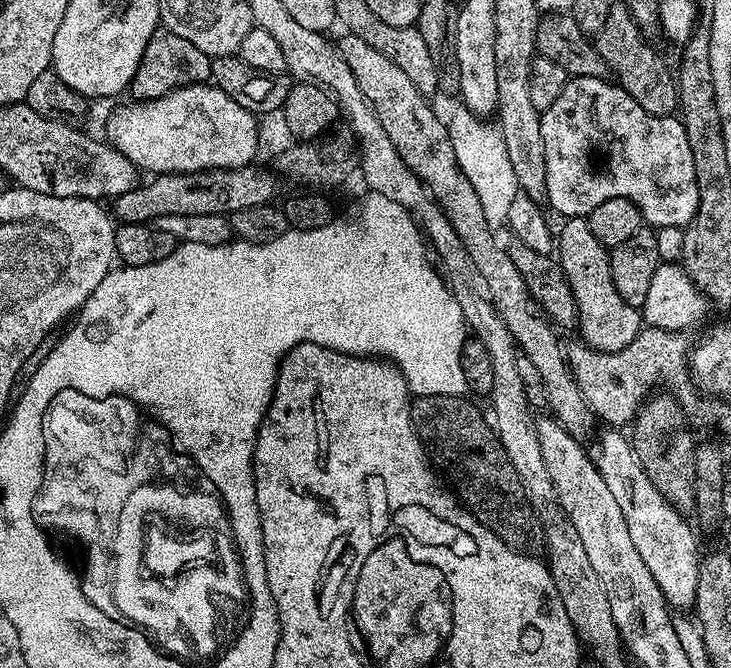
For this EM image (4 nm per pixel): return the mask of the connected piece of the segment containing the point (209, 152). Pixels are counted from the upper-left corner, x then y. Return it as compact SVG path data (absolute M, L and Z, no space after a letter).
M211 83L188 84L185 88L175 88L170 94L166 94L157 100L146 100L143 102L127 102L121 108L116 108L108 116L108 136L113 148L117 148L137 168L148 174L163 174L165 172L205 172L211 168L247 168L253 163L256 151L260 148L260 132L256 129L257 117L247 112L242 106L235 104L223 90L213 86Z

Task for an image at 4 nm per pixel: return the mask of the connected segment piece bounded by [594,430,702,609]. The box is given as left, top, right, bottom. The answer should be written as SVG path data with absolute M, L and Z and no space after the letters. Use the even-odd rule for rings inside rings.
M620 430L604 431L608 432L601 434L600 445L597 446L596 452L594 448L596 469L602 474L602 478L606 478L606 486L609 488L610 494L614 494L618 506L622 506L622 514L626 517L626 526L630 530L630 539L634 542L638 554L641 555L642 562L646 562L650 574L654 574L654 582L658 582L669 605L673 609L691 609L696 603L698 594L702 551L700 552L699 546L696 545L696 536L692 533L691 526L684 521L687 520L685 513L679 512L674 505L666 502L666 498L662 498L658 486L654 486L654 482L650 482L650 474L646 474L646 470L642 470L642 462L634 450L631 439L627 435L623 436L620 433L623 431Z

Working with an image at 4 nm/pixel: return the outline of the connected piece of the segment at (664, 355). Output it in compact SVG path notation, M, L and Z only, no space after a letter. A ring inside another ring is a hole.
M641 327L640 333L621 352L596 352L583 342L567 345L566 355L568 365L578 382L578 388L586 398L592 410L592 415L597 421L605 420L608 426L631 425L635 421L636 413L640 407L657 391L656 384L661 384L661 389L676 390L690 380L690 343L683 331L667 332L664 328Z

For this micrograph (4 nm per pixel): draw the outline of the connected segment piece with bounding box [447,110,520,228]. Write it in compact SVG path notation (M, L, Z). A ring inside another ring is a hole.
M467 110L454 113L452 120L447 121L456 160L478 194L486 220L493 228L499 228L500 225L503 227L507 223L511 203L520 191L499 129L494 126L490 128L485 124L483 119L477 118Z

